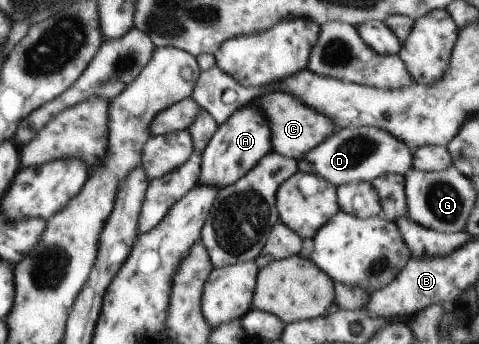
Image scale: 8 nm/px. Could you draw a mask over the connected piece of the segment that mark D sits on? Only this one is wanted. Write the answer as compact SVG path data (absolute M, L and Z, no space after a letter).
M375 127L336 129L305 156L297 160L301 172L326 179L334 187L349 183L371 182L384 174L406 175L412 168L414 151L387 131Z

